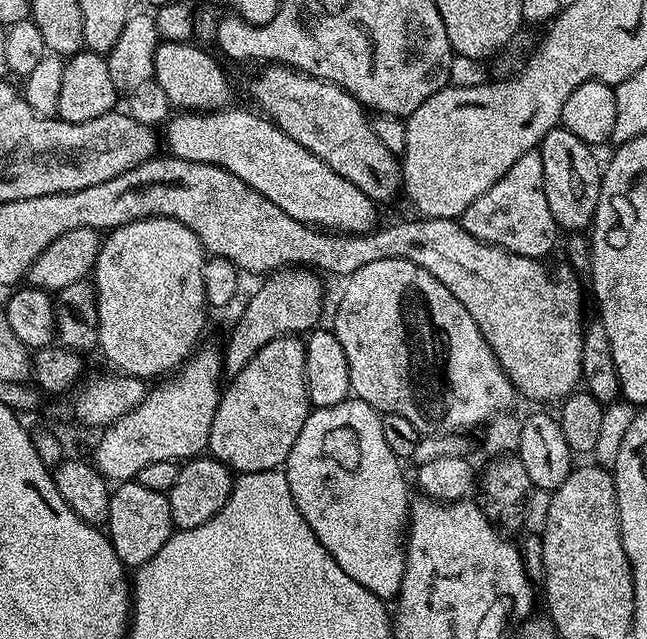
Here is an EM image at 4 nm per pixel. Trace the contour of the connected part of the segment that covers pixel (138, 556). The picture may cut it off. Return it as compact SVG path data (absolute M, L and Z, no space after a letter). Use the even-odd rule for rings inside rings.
M120 482L111 489L106 535L125 569L135 570L150 562L150 558L166 546L173 531L170 502L165 493L146 490L146 486L135 482Z

